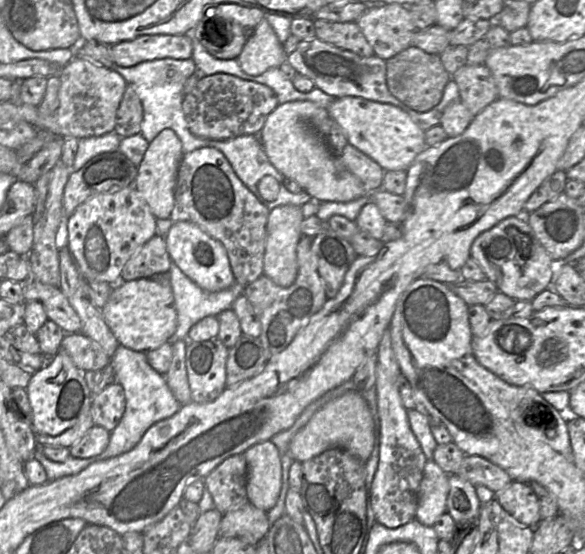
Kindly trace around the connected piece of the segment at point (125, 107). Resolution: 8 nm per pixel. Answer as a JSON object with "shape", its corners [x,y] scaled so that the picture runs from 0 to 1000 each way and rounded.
{"shape":[[[217,152],[200,197],[200,211],[195,236],[210,247],[241,240],[244,218],[244,191],[239,177],[224,153]]]}

